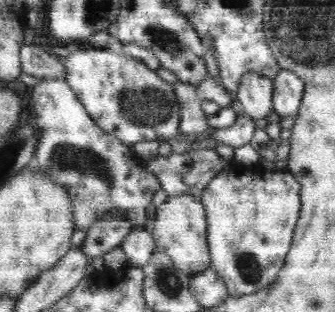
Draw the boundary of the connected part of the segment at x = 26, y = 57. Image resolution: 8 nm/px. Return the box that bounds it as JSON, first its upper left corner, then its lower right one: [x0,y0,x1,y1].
[19,44,65,79]

